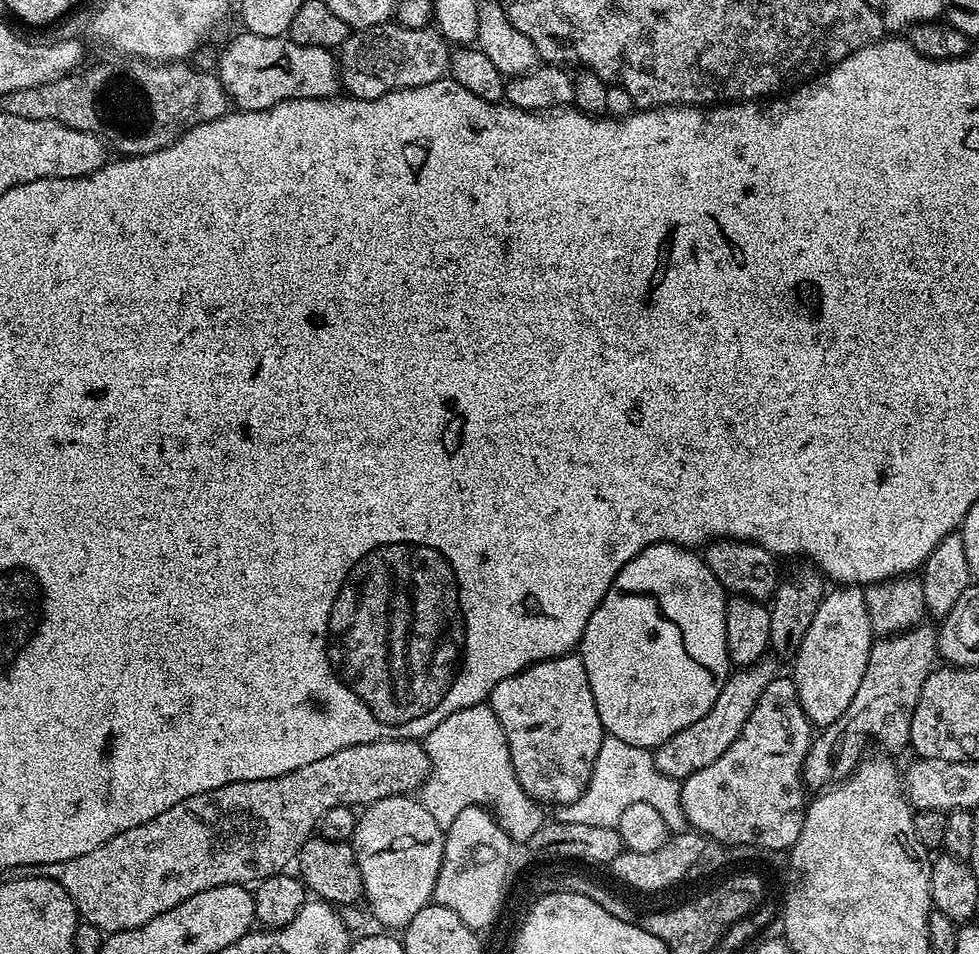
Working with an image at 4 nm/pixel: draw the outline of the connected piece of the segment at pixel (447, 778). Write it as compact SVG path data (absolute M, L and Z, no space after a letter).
M491 703L466 706L466 710L458 710L450 714L450 718L442 718L434 730L422 737L422 743L432 769L426 782L418 789L418 799L423 808L430 810L430 818L434 818L440 828L447 830L450 822L470 806L491 809L514 842L534 838L546 823L545 809L528 797L514 774L510 746Z

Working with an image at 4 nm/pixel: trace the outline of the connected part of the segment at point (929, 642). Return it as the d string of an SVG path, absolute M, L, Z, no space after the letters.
M921 622L909 631L880 638L873 643L866 672L854 698L841 717L813 739L804 763L807 789L824 790L846 779L865 755L868 739L877 740L883 751L897 754L910 744L910 722L926 678L938 660L937 629Z

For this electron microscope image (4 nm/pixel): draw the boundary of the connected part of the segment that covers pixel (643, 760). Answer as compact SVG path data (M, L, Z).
M605 735L602 746L598 750L598 758L594 758L594 766L590 774L590 782L586 790L574 801L573 804L561 804L555 809L555 819L559 822L578 822L578 826L610 826L616 828L622 814L636 802L646 802L649 806L654 806L658 813L662 814L662 819L668 827L669 833L687 831L688 823L682 810L680 801L681 781L670 778L662 774L656 765L656 757L647 748L630 746L630 742L622 742L622 738L614 738Z

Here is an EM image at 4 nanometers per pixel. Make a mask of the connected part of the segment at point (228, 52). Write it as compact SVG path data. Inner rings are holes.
M241 31L224 48L220 56L218 75L222 86L228 91L229 101L237 109L245 112L266 110L283 100L297 100L298 98L318 98L327 100L335 97L341 91L338 60L329 49L302 46L298 42L289 40L287 35L274 38L262 38L258 34Z

